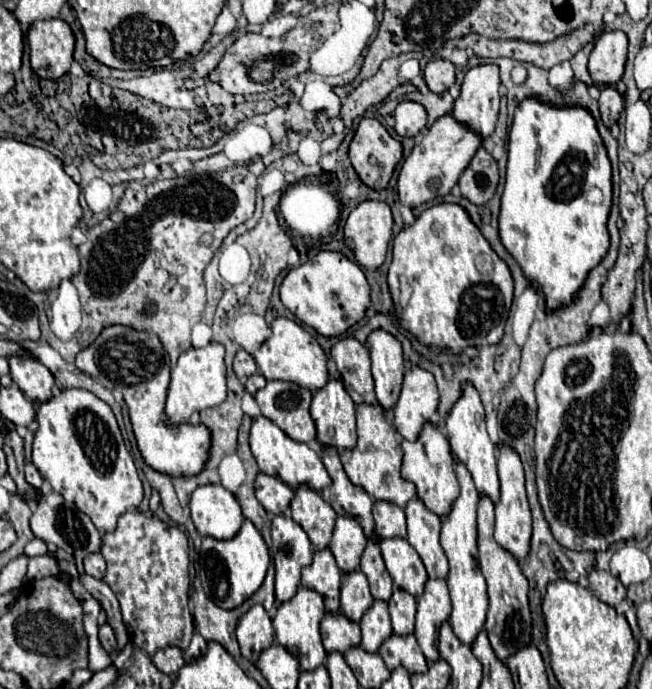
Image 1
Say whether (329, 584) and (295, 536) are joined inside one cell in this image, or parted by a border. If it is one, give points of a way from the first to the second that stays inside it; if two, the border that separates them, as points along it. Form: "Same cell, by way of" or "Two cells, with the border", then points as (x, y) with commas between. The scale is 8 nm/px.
Two cells, with the border (300, 585), (302, 576), (301, 570), (312, 562), (312, 557), (315, 550)

